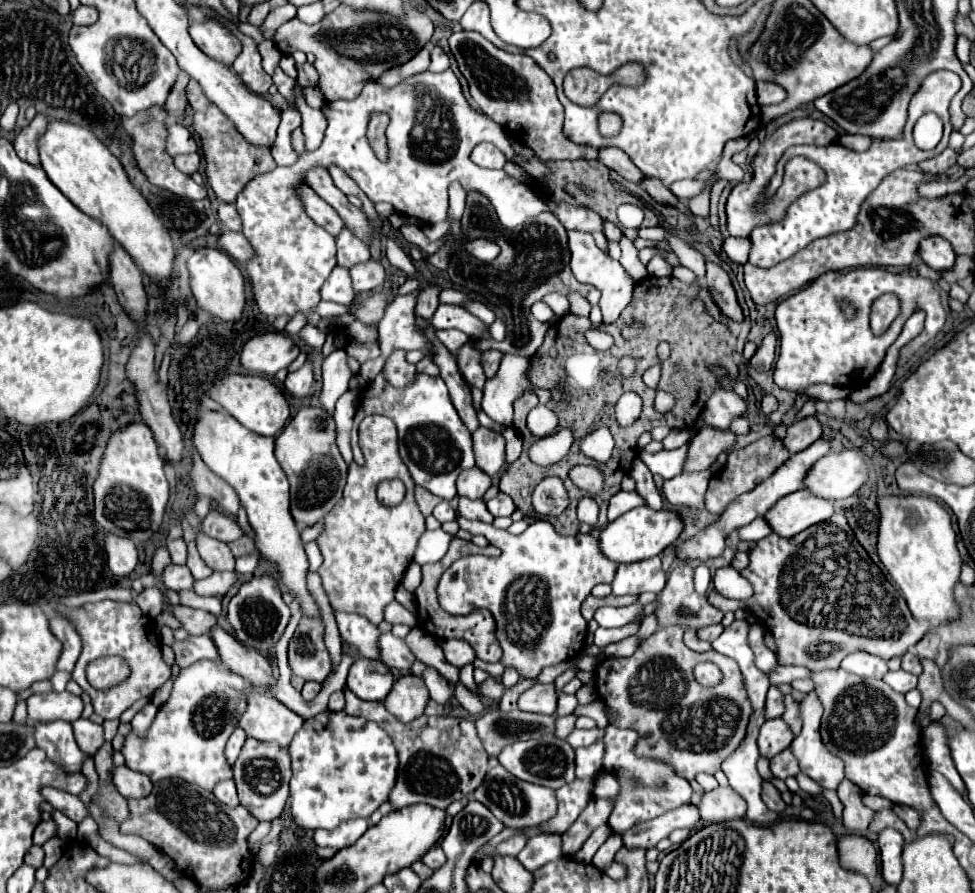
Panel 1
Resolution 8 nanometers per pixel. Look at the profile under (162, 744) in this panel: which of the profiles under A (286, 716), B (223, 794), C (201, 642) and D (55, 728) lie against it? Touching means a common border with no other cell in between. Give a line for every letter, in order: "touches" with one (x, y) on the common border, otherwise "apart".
A: touches (245, 704)
B: touches (220, 781)
C: touches (199, 661)
D: apart

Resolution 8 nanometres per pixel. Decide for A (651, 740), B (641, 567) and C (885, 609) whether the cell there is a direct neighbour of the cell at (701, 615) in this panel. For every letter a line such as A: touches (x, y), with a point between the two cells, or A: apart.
A: touches (671, 625)
B: touches (664, 584)
C: touches (713, 605)

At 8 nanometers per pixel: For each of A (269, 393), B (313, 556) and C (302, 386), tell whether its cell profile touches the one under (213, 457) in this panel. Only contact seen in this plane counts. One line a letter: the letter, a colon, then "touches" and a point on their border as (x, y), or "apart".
A: touches (244, 425)
B: touches (306, 556)
C: apart

